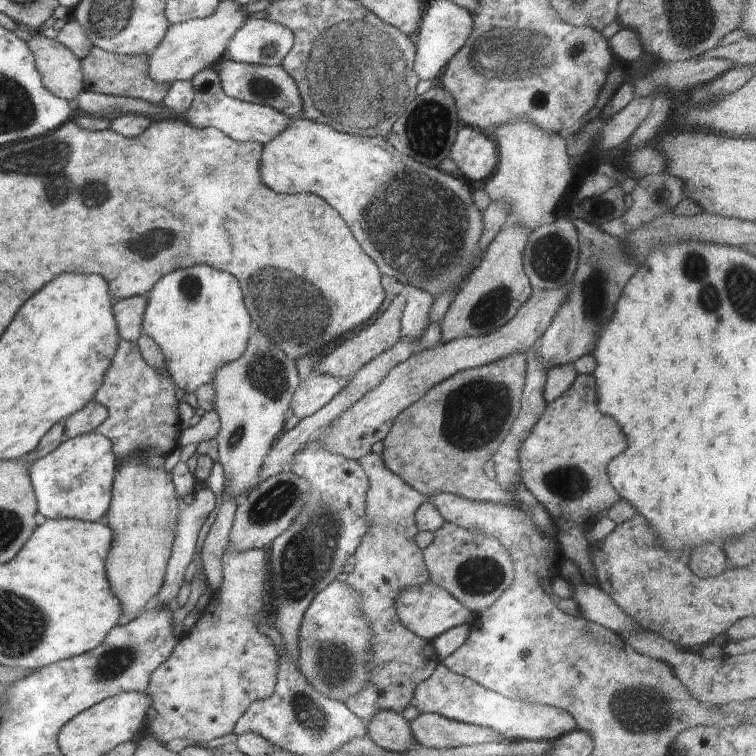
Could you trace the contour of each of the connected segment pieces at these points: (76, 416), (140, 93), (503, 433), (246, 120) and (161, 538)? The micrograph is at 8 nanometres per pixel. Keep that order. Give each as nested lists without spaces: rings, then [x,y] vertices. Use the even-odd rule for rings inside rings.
[[[92,399],[82,410],[71,414],[64,420],[64,434],[71,439],[78,435],[92,433],[106,420],[107,416],[107,408]]]
[[[92,47],[81,60],[84,90],[117,97],[142,99],[160,105],[172,83],[158,82],[149,75],[149,58],[145,54],[119,55]]]
[[[518,353],[514,356],[508,357],[507,359],[502,359],[501,361],[496,361],[495,363],[490,363],[489,365],[484,365],[481,367],[476,367],[473,369],[466,369],[463,371],[458,371],[453,374],[450,378],[443,380],[440,384],[433,386],[420,400],[417,400],[414,404],[411,404],[406,410],[400,412],[393,422],[392,428],[388,431],[386,438],[383,440],[383,451],[380,456],[384,459],[386,468],[393,472],[396,476],[399,476],[406,484],[409,484],[416,492],[423,494],[427,498],[436,496],[438,493],[452,493],[467,499],[495,502],[498,504],[512,505],[513,507],[524,507],[528,509],[535,518],[535,523],[539,526],[542,534],[546,538],[554,539],[558,530],[551,520],[549,512],[544,508],[543,504],[540,504],[536,497],[520,482],[514,489],[507,489],[503,487],[498,479],[489,479],[484,474],[484,464],[487,460],[493,458],[493,456],[498,452],[499,446],[505,441],[506,436],[509,435],[510,429],[518,416],[521,409],[521,402],[523,397],[523,388],[526,384],[527,375],[527,356],[525,353]]]
[[[214,67],[201,70],[191,81],[194,89],[193,103],[183,119],[196,128],[214,127],[236,142],[254,141],[264,146],[288,126],[290,118],[275,108],[229,97],[220,86]]]
[[[132,455],[118,465],[112,489],[112,500],[107,510],[106,522],[113,537],[105,560],[107,577],[121,604],[122,614],[136,618],[150,599],[154,599],[161,589],[171,548],[177,533],[179,520],[177,492],[171,474],[164,467],[147,465],[146,455]]]

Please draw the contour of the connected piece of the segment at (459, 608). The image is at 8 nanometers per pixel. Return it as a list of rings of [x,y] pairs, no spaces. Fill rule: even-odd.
[[[432,582],[402,591],[395,602],[395,609],[398,618],[409,631],[431,642],[438,635],[450,630],[450,628],[464,623],[467,624],[467,620],[472,615],[477,616],[477,614],[469,611],[461,602],[458,602],[449,592],[446,592],[442,587]]]

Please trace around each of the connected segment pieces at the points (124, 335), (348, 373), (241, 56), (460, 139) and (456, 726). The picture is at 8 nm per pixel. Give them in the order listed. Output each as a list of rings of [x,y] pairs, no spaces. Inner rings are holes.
[[[146,296],[128,297],[114,301],[113,315],[122,339],[136,343],[141,337],[146,307]]]
[[[402,293],[396,295],[390,302],[385,312],[382,312],[370,326],[366,326],[364,330],[360,330],[356,336],[352,336],[349,340],[342,342],[336,350],[331,354],[328,354],[318,366],[316,366],[317,372],[322,374],[331,374],[335,377],[351,378],[353,375],[362,368],[367,362],[370,362],[373,358],[376,358],[381,352],[388,350],[391,346],[394,346],[401,339],[401,316],[405,307],[406,295]]]
[[[249,17],[230,37],[224,56],[246,64],[278,66],[292,47],[290,28],[266,17]]]
[[[462,125],[455,136],[454,144],[449,152],[449,157],[454,160],[459,170],[459,176],[469,183],[484,180],[496,166],[496,144],[491,135],[483,133],[474,127]]]
[[[420,713],[409,723],[417,744],[433,749],[470,747],[504,740],[491,728],[452,720],[439,714]]]

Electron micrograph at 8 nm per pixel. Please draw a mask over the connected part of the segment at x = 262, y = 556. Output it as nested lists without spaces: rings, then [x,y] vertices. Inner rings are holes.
[[[228,546],[225,553],[222,555],[222,572],[223,579],[221,587],[216,591],[212,591],[211,597],[209,598],[206,608],[198,614],[198,620],[194,623],[193,627],[186,630],[186,633],[180,636],[176,646],[172,649],[170,656],[166,659],[156,670],[152,673],[149,678],[147,690],[153,696],[153,706],[156,709],[156,717],[147,721],[147,734],[153,736],[157,741],[160,741],[163,745],[166,745],[170,740],[174,738],[188,738],[188,740],[194,740],[200,744],[204,742],[210,742],[214,738],[220,738],[226,734],[230,734],[234,730],[234,726],[238,719],[246,709],[254,701],[268,698],[275,691],[275,684],[277,683],[277,668],[279,667],[279,654],[274,642],[267,635],[261,634],[257,625],[261,623],[268,624],[266,618],[271,617],[269,605],[267,604],[268,590],[267,585],[269,584],[269,573],[270,573],[270,561],[268,554],[263,549],[250,549],[242,551],[241,553],[234,553],[231,547]]]

